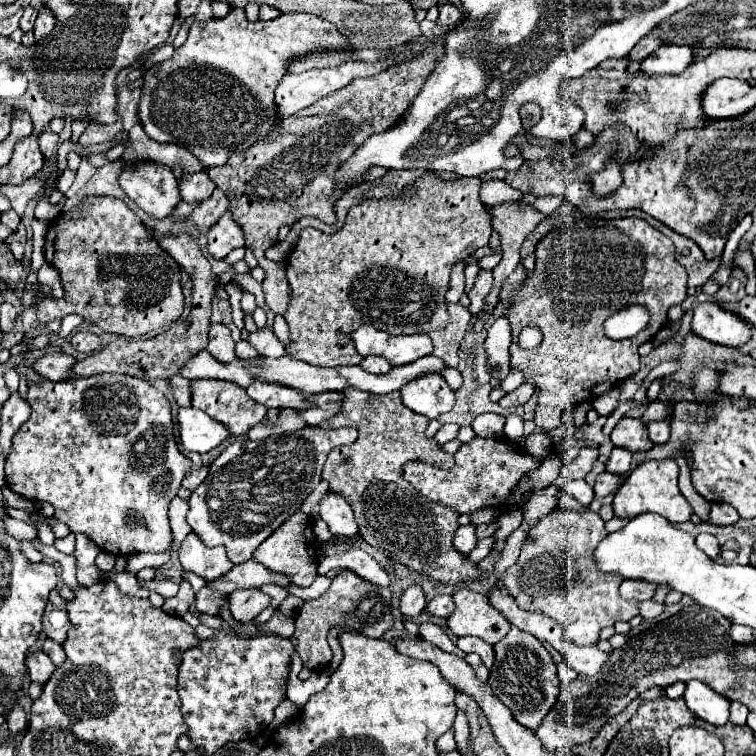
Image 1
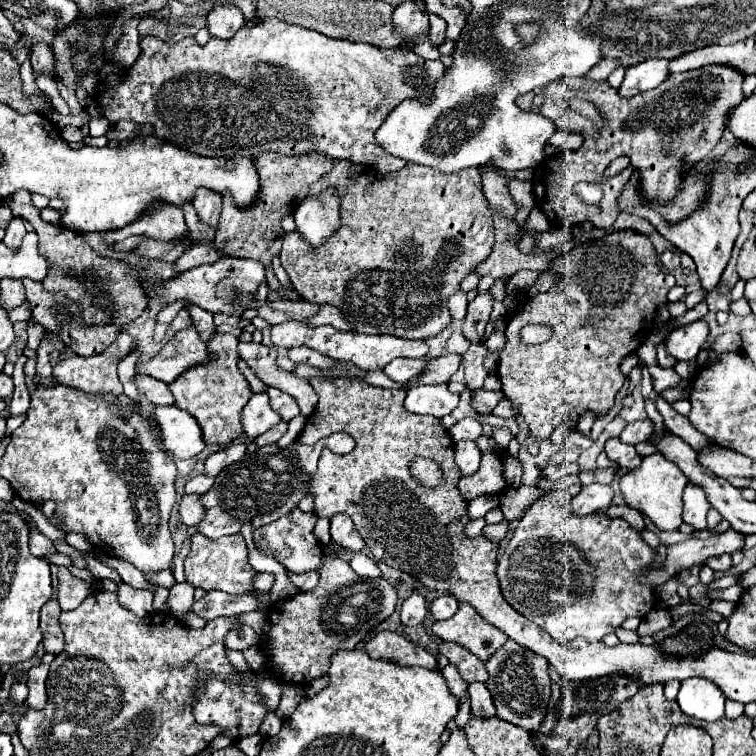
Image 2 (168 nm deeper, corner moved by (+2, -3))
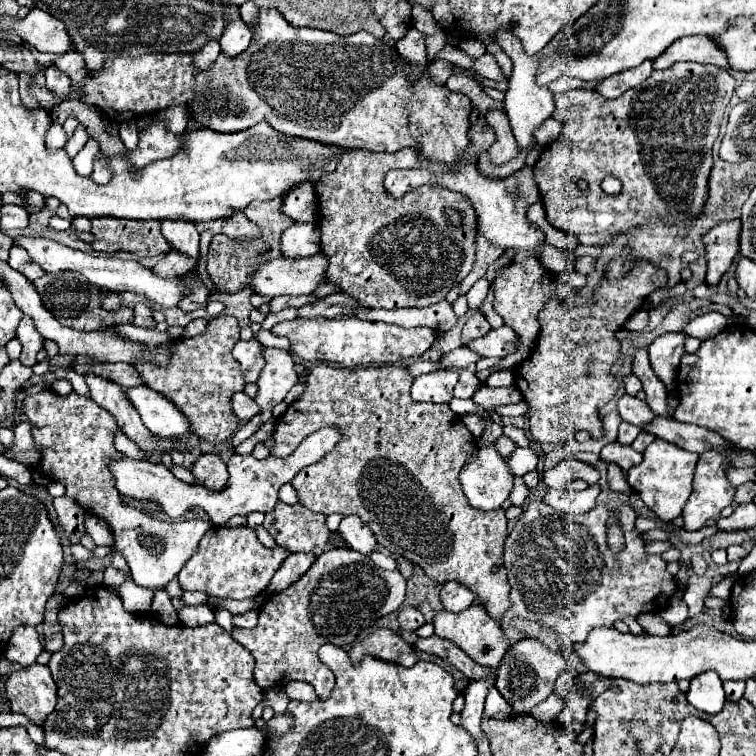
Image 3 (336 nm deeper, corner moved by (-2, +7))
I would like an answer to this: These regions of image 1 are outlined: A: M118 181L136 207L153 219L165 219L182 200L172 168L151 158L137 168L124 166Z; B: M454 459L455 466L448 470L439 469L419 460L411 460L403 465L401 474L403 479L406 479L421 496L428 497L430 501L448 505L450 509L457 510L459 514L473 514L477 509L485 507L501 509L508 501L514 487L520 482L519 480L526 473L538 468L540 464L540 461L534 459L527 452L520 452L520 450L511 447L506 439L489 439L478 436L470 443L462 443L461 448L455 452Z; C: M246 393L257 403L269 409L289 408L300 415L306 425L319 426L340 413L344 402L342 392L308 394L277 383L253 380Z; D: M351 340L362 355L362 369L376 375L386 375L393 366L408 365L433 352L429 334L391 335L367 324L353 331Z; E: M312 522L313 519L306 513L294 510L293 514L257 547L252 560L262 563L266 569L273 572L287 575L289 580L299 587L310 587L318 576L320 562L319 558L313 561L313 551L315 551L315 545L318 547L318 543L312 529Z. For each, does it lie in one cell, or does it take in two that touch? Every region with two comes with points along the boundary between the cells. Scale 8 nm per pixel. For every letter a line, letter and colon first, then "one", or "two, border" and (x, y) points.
A: one
B: one
C: two, border (307, 395), (305, 398), (311, 405), (305, 408), (298, 408), (295, 411)
D: two, border (362, 358), (370, 355), (383, 356), (394, 365)
E: one

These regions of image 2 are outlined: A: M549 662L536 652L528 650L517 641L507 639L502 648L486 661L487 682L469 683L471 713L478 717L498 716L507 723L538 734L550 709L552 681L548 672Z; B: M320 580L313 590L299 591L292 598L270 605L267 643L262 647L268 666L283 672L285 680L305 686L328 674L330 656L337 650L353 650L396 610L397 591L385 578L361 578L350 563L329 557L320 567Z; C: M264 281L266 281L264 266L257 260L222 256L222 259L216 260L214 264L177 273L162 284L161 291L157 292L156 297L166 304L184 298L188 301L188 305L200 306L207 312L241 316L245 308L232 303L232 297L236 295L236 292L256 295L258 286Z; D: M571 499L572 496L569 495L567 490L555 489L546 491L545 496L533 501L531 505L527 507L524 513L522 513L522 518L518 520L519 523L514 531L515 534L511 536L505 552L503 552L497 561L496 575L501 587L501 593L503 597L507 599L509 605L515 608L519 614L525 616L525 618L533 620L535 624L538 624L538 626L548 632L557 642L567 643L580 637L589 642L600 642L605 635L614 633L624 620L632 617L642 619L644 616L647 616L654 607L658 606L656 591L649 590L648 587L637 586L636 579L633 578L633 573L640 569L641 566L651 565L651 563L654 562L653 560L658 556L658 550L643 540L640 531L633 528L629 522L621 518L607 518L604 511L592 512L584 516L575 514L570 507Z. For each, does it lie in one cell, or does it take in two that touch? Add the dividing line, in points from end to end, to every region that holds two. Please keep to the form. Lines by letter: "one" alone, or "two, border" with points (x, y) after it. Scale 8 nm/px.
A: two, border (484, 682), (485, 687), (490, 693), (496, 714)
B: one
C: one
D: one

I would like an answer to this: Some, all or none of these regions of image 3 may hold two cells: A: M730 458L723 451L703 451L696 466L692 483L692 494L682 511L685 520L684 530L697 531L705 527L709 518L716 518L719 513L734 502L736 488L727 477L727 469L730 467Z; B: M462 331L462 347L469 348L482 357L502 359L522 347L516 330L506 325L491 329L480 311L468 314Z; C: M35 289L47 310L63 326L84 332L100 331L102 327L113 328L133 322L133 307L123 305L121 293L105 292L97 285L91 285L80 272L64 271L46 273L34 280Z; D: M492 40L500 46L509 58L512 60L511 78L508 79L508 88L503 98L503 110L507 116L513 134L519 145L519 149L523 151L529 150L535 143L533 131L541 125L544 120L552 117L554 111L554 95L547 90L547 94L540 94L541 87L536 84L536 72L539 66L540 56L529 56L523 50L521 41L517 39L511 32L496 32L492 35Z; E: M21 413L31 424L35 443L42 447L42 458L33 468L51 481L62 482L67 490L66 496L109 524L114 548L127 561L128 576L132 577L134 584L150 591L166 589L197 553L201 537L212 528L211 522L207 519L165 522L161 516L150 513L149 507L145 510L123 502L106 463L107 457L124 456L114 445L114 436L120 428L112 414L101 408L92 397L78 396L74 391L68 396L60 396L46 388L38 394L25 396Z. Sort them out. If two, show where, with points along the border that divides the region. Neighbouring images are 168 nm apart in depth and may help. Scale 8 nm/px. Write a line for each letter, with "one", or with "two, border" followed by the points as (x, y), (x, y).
A: one
B: two, border (492, 329), (474, 339), (466, 347)
C: two, border (105, 292), (100, 297), (101, 304), (104, 307), (110, 310), (117, 309), (122, 305)
D: one
E: one

